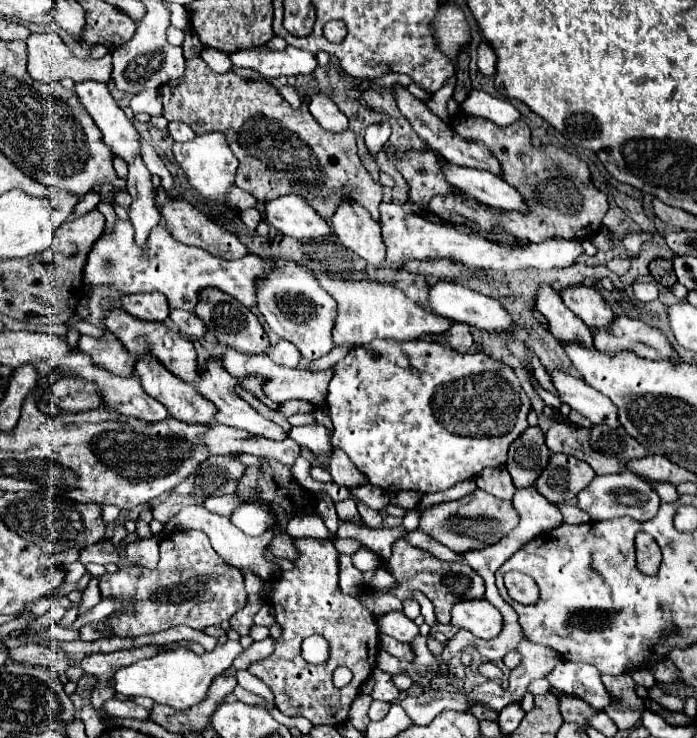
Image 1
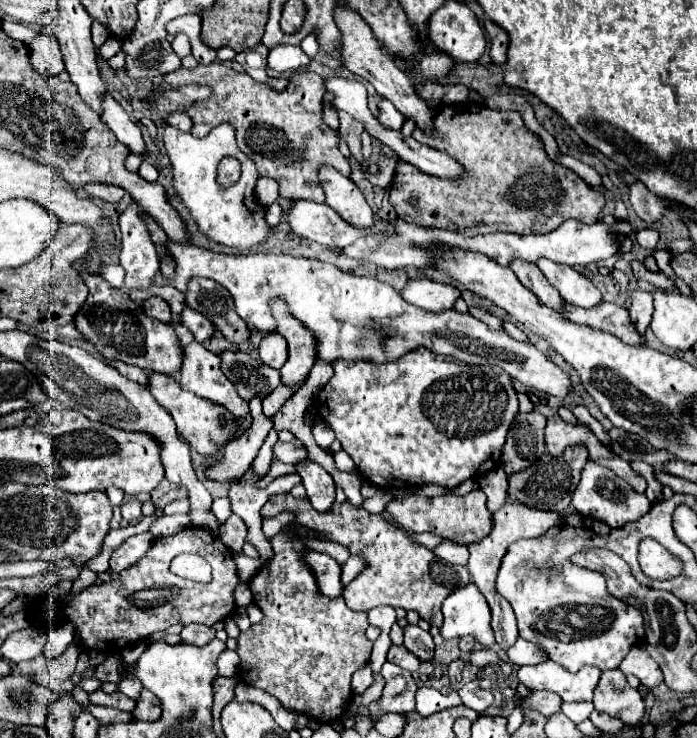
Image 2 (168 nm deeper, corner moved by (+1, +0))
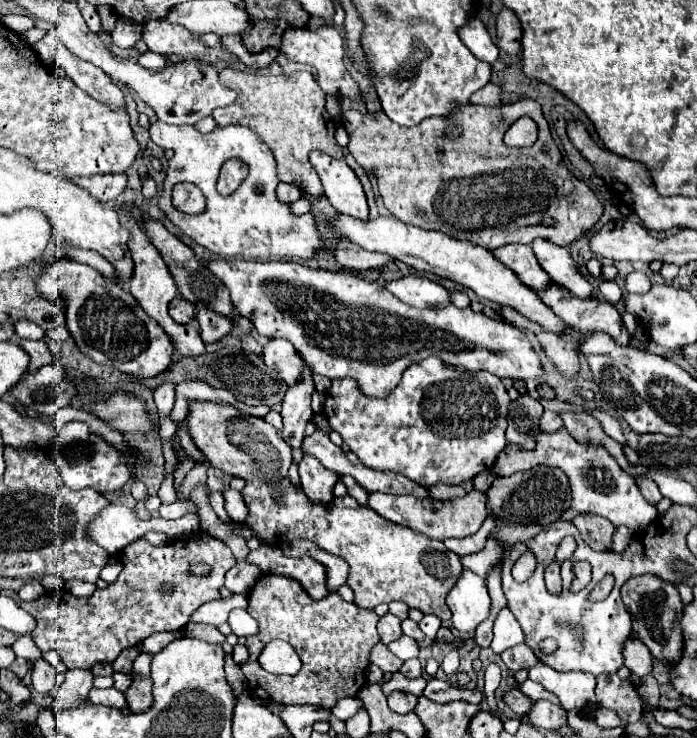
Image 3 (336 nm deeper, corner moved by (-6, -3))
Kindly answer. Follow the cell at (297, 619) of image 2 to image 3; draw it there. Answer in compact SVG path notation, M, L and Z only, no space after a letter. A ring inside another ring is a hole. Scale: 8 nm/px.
M266 574L252 588L246 610L258 622L258 634L246 640L250 660L242 664L242 672L256 698L278 704L312 704L332 710L340 698L358 696L366 684L370 650L380 640L376 632L378 616L372 608L344 602L336 592L321 600L312 600L296 580ZM274 638L286 638L302 658L302 670L296 676L274 676L258 664L260 652Z

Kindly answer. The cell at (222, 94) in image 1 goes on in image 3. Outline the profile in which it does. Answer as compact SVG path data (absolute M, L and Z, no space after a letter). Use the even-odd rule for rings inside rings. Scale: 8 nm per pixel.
M224 68L220 72L220 82L238 92L238 100L228 108L218 108L212 112L218 126L238 124L254 130L274 152L280 180L296 184L308 196L320 196L322 184L308 160L308 152L318 148L332 158L342 158L342 148L334 138L334 124L332 134L328 132L328 114L324 108L324 92L316 84L310 72L296 72L292 76L274 76L274 74L256 74L256 72L242 72L236 68Z

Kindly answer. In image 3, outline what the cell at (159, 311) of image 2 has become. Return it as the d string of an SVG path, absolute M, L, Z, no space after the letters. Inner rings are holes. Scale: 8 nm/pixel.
M178 296L178 298L174 298L172 304L170 304L170 316L172 316L178 324L188 324L188 322L192 322L192 320L196 318L196 306Z

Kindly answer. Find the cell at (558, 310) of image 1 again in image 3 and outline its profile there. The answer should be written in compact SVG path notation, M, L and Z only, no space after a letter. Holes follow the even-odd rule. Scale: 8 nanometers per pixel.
M506 244L500 246L496 250L492 250L492 254L504 264L508 266L522 284L526 284L532 290L540 290L546 288L550 284L550 276L540 268L532 246L526 244Z

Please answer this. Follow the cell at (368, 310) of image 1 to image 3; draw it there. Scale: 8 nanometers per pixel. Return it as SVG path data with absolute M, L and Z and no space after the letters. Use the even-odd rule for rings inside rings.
M210 260L206 262L208 270L212 274L216 274L224 284L226 288L230 290L230 298L232 298L232 304L234 308L250 318L258 330L258 334L266 336L266 338L286 338L294 344L294 348L298 350L298 354L302 354L302 358L306 360L308 368L312 370L312 374L322 374L330 380L334 378L354 378L360 386L360 392L366 394L366 396L372 396L372 398L386 398L392 388L398 386L400 382L400 376L402 372L414 364L414 362L420 362L424 360L426 356L438 356L442 362L446 362L448 366L464 366L466 370L486 370L486 372L492 372L494 376L498 378L512 378L512 380L528 380L528 378L538 378L542 376L542 364L540 364L540 358L538 354L534 352L530 340L526 338L526 334L518 328L514 328L512 324L508 322L502 322L502 320L494 320L494 318L488 318L484 312L472 312L472 308L456 308L454 304L448 304L448 306L434 306L434 308L424 308L424 310L418 310L418 308L412 308L404 302L400 302L396 296L392 296L384 286L380 284L374 284L374 282L366 282L362 278L356 278L354 274L350 272L328 272L328 270L314 270L314 268L308 268L304 264L296 264L296 262L252 262L252 260Z

